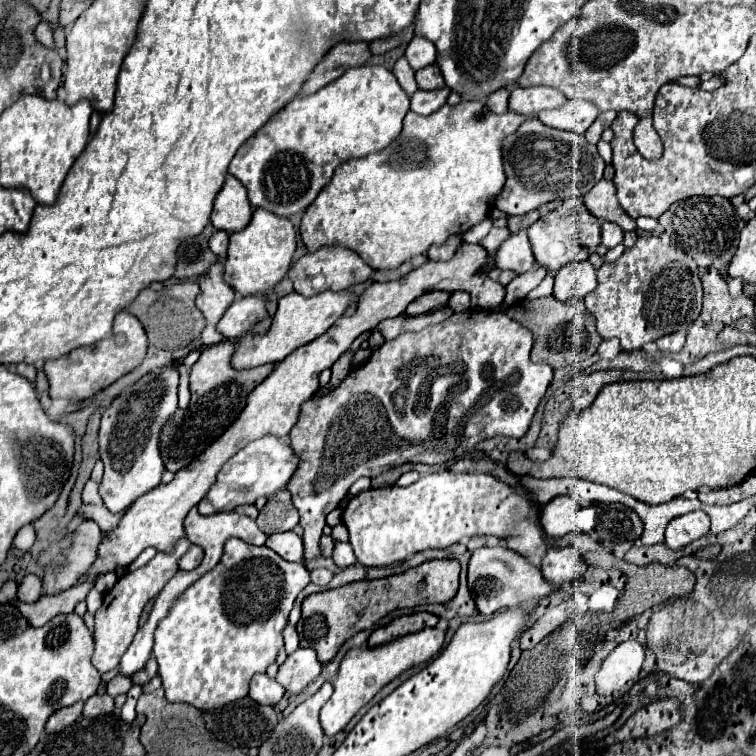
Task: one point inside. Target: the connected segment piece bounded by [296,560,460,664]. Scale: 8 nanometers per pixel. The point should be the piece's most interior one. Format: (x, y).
(329, 618)

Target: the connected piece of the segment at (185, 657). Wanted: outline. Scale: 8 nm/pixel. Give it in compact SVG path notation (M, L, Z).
M228 538L226 544L224 544L224 554L220 558L220 562L210 570L206 572L204 576L200 576L192 586L188 586L172 604L168 616L164 620L160 620L156 632L154 632L154 658L158 660L158 674L162 676L162 686L164 686L164 692L166 692L166 698L170 702L186 702L194 708L200 708L200 710L214 710L218 706L224 706L232 700L240 700L242 696L248 694L248 684L250 684L250 678L256 674L256 672L266 672L266 668L276 660L276 654L278 650L284 648L284 642L282 642L282 630L284 626L288 624L288 614L294 606L294 600L298 596L298 592L310 582L310 572L306 570L304 564L294 564L294 562L286 562L284 558L280 558L274 550L266 548L266 546L252 546L252 544L246 544L244 540L240 538Z

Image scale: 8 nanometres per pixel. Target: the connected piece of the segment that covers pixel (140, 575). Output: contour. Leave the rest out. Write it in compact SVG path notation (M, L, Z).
M182 538L178 540L176 548L172 554L156 554L146 566L128 572L124 576L118 578L118 582L114 584L112 590L108 590L104 594L104 604L96 610L94 614L94 656L92 656L92 664L98 672L108 672L112 668L116 668L120 664L122 654L126 652L126 648L132 644L132 638L138 632L138 620L140 614L144 610L144 606L158 596L158 592L164 588L164 584L176 574L178 570L178 558L190 548L192 544Z

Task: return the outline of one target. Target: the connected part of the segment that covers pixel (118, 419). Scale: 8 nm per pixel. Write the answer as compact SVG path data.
M166 366L160 372L146 374L136 384L124 388L122 394L104 412L100 424L100 458L104 462L100 496L110 512L124 512L138 496L160 484L164 462L160 458L158 440L162 426L178 408L176 392L178 370L174 366Z

